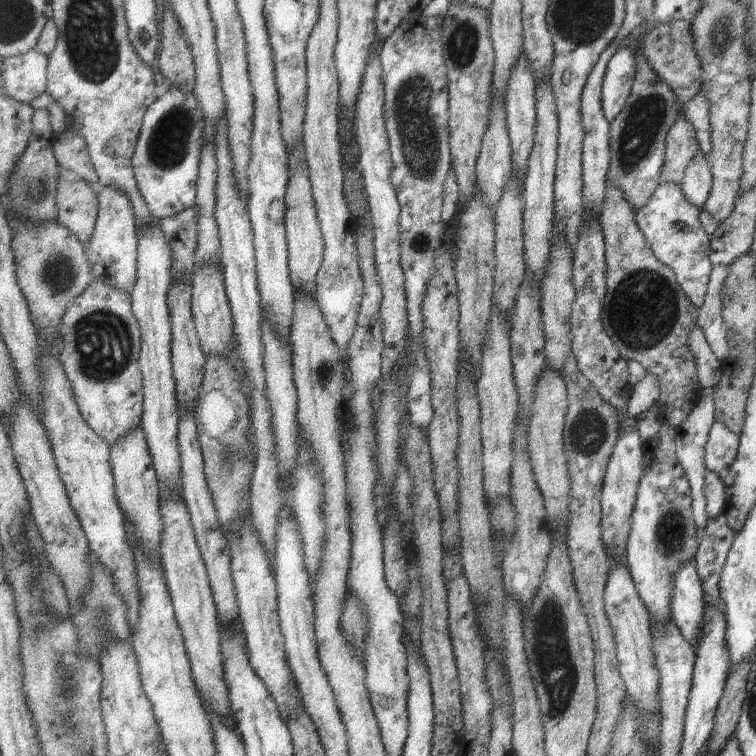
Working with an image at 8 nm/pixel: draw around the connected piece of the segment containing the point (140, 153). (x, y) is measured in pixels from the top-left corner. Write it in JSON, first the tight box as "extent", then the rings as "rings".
{"extent":[133,87,205,220],"rings":[[[171,87],[152,105],[145,118],[143,130],[134,154],[133,164],[139,192],[156,220],[181,214],[196,204],[205,116],[201,112],[195,91],[183,92]]]}

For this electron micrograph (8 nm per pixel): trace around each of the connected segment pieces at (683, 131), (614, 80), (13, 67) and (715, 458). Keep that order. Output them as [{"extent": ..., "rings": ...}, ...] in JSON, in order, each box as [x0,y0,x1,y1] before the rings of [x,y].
[{"extent":[658,112,699,186],"rings":[[[681,112],[667,131],[664,140],[663,164],[658,178],[659,184],[673,182],[673,184],[681,186],[683,171],[691,162],[691,158],[697,154],[697,151],[699,151],[699,147],[695,140],[695,130],[689,120],[685,120]]]},{"extent":[602,44,640,123],"rings":[[[623,44],[618,47],[618,51],[610,58],[610,62],[606,64],[605,78],[602,79],[602,111],[603,118],[608,123],[611,120],[615,120],[615,116],[622,111],[622,108],[626,106],[626,100],[630,96],[630,88],[633,86],[634,80],[634,67],[635,67],[635,48],[640,48],[640,44],[637,46],[627,46]]]},{"extent":[1,48,48,104],"rings":[[[33,48],[23,56],[4,58],[1,74],[5,92],[23,104],[31,104],[47,90],[48,56]]]},{"extent":[703,421,738,473],"rings":[[[713,421],[704,446],[703,460],[706,470],[718,473],[735,458],[738,436],[729,432],[721,422]]]}]

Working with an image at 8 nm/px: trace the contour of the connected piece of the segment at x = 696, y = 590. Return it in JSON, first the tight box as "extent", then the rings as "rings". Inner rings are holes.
{"extent":[669,560,704,649],"rings":[[[692,560],[683,562],[673,574],[673,592],[669,610],[671,610],[670,619],[679,630],[679,634],[694,649],[702,625],[704,594],[700,589],[700,580]]]}

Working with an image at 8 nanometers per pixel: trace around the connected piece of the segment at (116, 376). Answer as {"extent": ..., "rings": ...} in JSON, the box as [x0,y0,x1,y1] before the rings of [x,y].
{"extent":[61,281,144,446],"rings":[[[95,281],[85,294],[67,306],[67,314],[61,324],[61,362],[71,381],[83,418],[107,444],[113,446],[119,438],[125,438],[133,428],[142,426],[144,405],[144,380],[139,359],[142,351],[142,329],[135,316],[132,294],[123,292],[111,284]]]}

